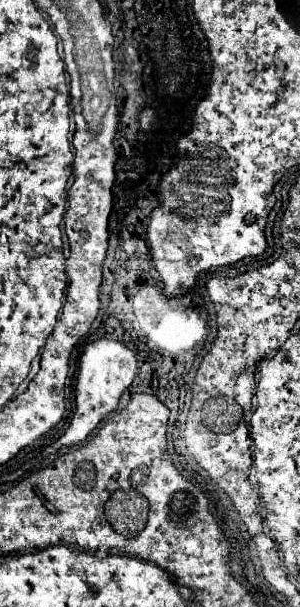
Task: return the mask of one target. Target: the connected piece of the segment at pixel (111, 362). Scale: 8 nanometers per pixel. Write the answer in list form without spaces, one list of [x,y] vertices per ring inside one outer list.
[[[98,339],[98,341],[90,343],[84,349],[82,357],[79,358],[79,369],[75,384],[75,409],[66,433],[53,444],[43,448],[41,451],[42,457],[47,458],[54,455],[59,452],[60,447],[70,447],[74,443],[84,441],[108,413],[116,411],[120,395],[130,387],[136,373],[138,373],[136,355],[124,343],[112,341],[112,339]]]

